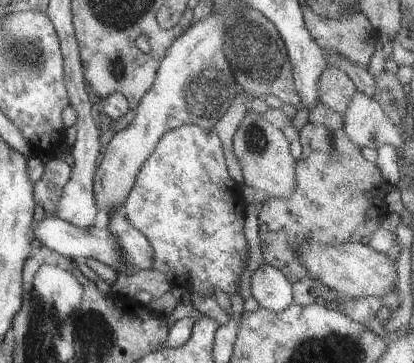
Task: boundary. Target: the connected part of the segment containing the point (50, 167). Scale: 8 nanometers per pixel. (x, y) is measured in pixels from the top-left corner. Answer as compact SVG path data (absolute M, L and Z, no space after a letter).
M53 155L44 164L44 172L40 180L33 183L33 202L44 208L45 216L54 217L54 202L58 202L62 188L70 179L70 174L70 166Z

